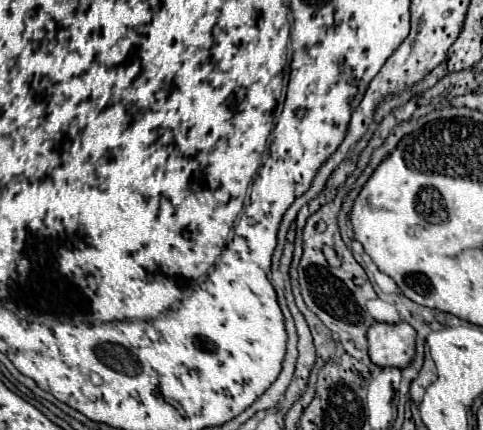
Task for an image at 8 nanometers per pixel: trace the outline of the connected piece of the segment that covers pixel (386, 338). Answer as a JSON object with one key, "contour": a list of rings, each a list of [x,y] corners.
{"contour":[[[374,322],[368,330],[368,352],[374,364],[386,368],[404,368],[414,358],[416,332],[406,322],[382,324]]]}

